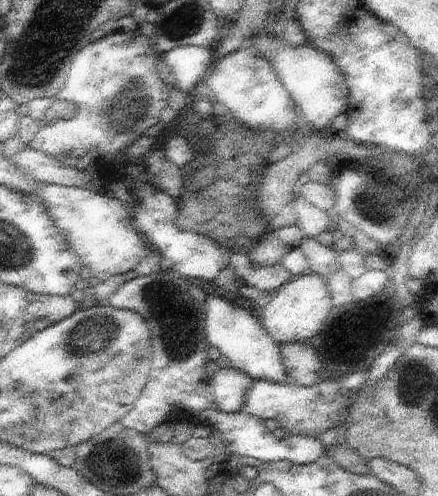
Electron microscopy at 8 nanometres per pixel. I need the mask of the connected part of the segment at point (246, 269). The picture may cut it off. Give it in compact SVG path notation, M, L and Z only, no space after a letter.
M238 252L230 255L228 265L244 285L270 293L275 293L293 277L280 263L273 266L255 266L249 256Z

